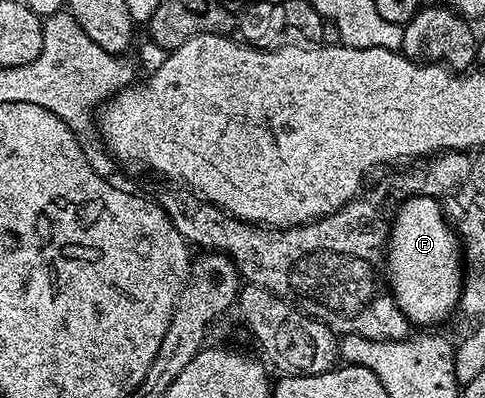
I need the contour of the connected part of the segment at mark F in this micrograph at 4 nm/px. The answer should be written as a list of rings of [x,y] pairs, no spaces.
[[[412,196],[401,203],[387,238],[385,266],[390,291],[401,312],[414,325],[433,324],[460,303],[464,287],[461,240],[435,199]]]

